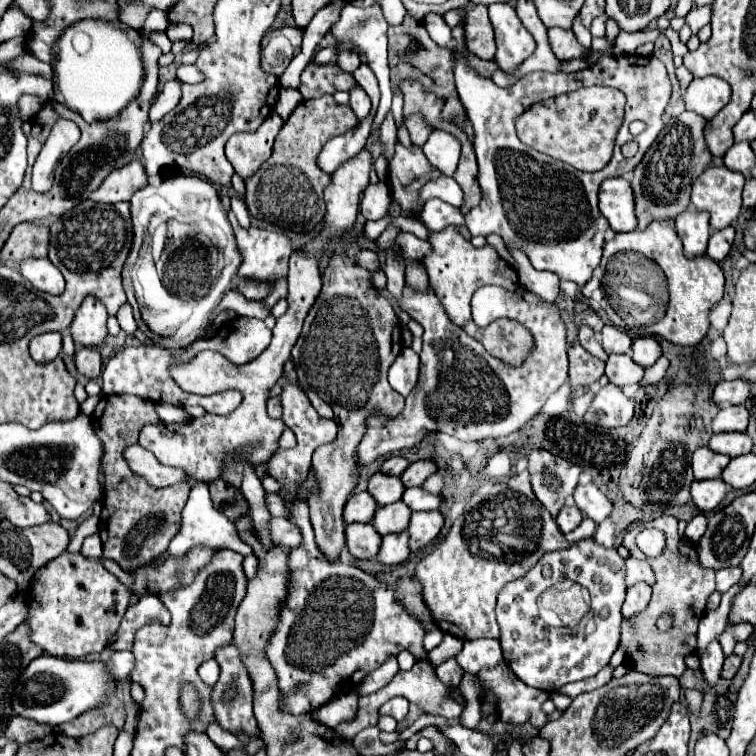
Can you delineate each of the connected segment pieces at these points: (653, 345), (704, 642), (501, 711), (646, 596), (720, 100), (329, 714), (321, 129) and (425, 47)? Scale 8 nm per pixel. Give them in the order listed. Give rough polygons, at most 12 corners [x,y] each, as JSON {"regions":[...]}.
{"regions":[[[656,337],[634,339],[630,355],[650,367],[662,355]],[[742,585],[722,595],[716,611],[706,611],[698,625],[698,657],[726,629],[732,597]],[[502,661],[476,673],[510,725],[548,723],[548,693],[524,685]],[[646,583],[630,587],[622,617],[632,619],[650,601]],[[718,77],[694,79],[684,93],[688,111],[712,119],[730,101]],[[358,689],[340,693],[312,713],[328,729],[356,717]],[[332,95],[302,101],[280,129],[248,213],[310,233],[330,175],[316,157],[356,127]],[[410,15],[388,29],[392,89],[456,95],[452,51]]]}

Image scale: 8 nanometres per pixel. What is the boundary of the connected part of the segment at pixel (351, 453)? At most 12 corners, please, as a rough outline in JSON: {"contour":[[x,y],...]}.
{"contour":[[332,255],[292,349],[298,383],[334,409],[308,501],[330,561],[356,487],[366,417],[394,417],[402,341],[372,273]]}

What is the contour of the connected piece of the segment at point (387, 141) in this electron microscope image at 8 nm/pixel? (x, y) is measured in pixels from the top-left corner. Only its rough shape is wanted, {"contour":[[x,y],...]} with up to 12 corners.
{"contour":[[392,113],[380,125],[382,155],[390,159],[396,145]]}

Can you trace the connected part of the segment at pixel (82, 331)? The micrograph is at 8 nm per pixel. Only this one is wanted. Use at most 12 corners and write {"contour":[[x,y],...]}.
{"contour":[[86,297],[70,325],[84,347],[108,335],[104,303]]}

